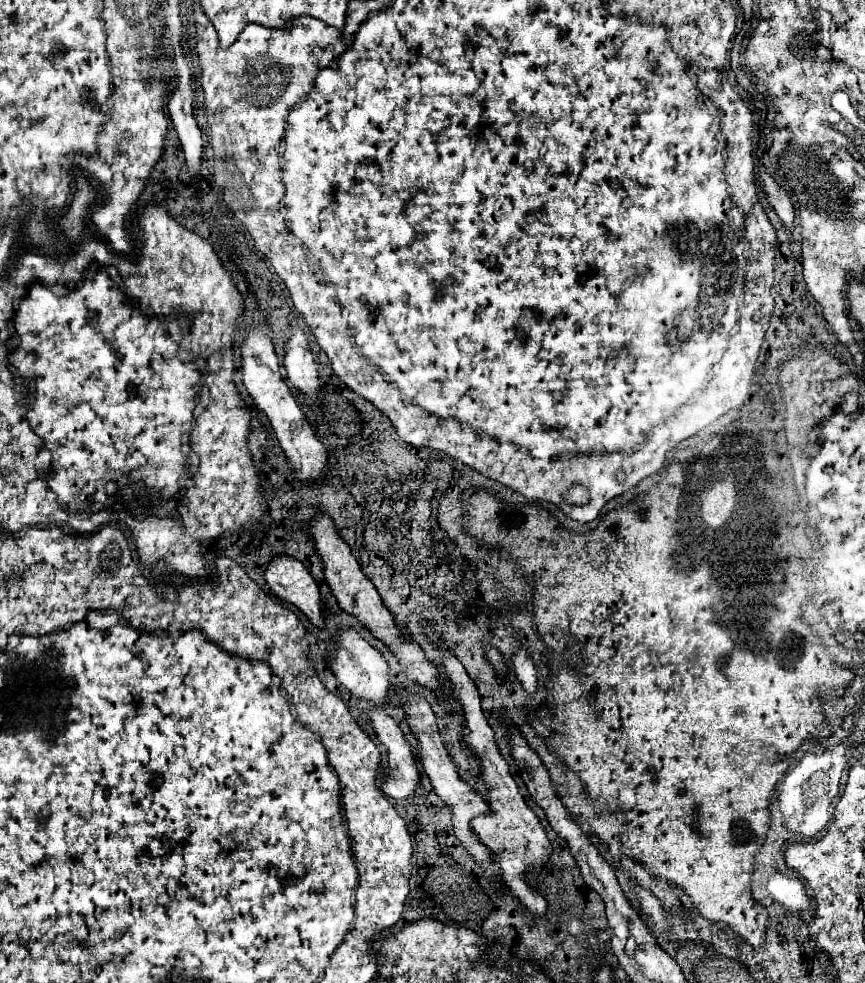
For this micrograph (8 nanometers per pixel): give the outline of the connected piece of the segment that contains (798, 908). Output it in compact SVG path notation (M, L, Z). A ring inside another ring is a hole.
M772 875L770 881L768 881L768 891L770 891L770 895L772 895L778 903L782 903L786 909L790 909L790 911L794 911L794 913L806 911L808 917L814 917L816 903L814 903L814 899L812 899L812 895L810 895L810 889L806 887L804 877L798 875L798 878L800 881L798 881L796 877Z

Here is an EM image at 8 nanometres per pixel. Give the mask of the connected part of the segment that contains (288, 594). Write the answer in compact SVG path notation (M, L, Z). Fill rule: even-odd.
M274 555L264 569L272 595L296 605L316 627L322 627L320 591L310 571L290 555Z

